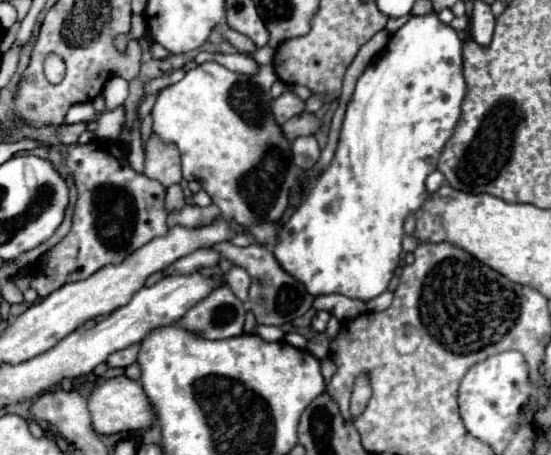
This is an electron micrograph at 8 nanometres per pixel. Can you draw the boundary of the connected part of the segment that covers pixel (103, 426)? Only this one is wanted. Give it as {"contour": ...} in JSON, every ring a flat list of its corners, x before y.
{"contour":[[125,376,111,378,105,384,95,384,89,396,89,412,93,418,93,430,101,436,131,432,131,430,149,430,155,422,153,406,145,396,141,384]]}

